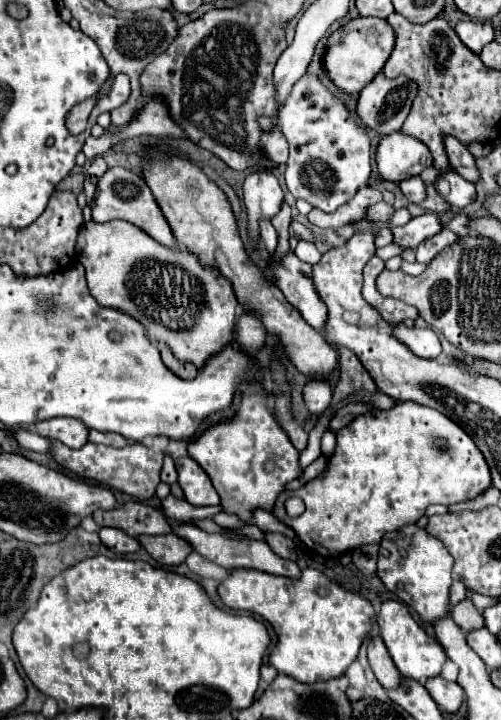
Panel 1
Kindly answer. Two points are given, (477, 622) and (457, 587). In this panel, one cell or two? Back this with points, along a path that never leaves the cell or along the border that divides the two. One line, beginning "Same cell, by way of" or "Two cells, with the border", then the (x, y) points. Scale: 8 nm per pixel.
Two cells, with the border (451, 607), (455, 607), (455, 605), (458, 604), (458, 602), (465, 600), (469, 596)

